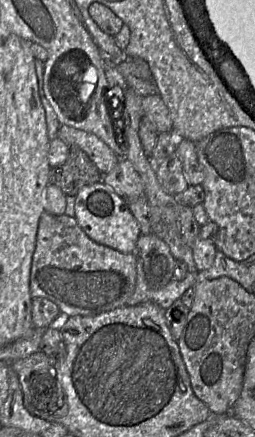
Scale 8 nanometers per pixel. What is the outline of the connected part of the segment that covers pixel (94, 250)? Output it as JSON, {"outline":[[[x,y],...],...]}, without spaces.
{"outline":[[[44,212],[39,220],[36,248],[30,272],[32,298],[47,298],[54,302],[63,317],[96,316],[116,308],[127,306],[132,296],[137,277],[137,255],[121,253],[91,240],[79,227],[76,219],[66,214],[52,215]]]}

